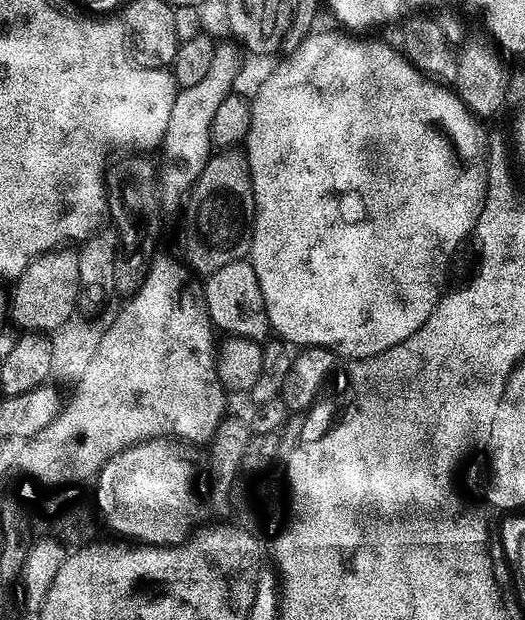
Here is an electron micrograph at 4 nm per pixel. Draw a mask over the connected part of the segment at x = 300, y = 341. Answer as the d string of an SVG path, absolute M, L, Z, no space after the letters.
M321 30L309 33L302 43L293 51L284 55L282 62L266 76L257 90L257 95L251 98L251 128L247 132L243 143L245 158L249 162L251 172L251 184L253 185L253 199L255 200L255 212L253 213L253 242L249 245L248 261L253 263L255 276L259 276L259 288L263 288L263 304L267 304L267 316L272 333L282 342L292 344L297 348L307 346L326 346L327 349L341 354L345 360L360 360L362 358L373 358L377 354L387 352L395 348L407 336L419 332L423 324L431 316L431 312L437 307L437 301L443 296L441 285L445 282L445 273L449 270L449 257L461 246L465 237L472 235L477 229L477 221L481 215L481 209L485 203L485 189L489 187L489 176L487 173L487 137L485 130L477 115L472 114L465 106L465 101L459 97L448 85L442 84L427 74L414 68L414 66L402 56L401 51L394 48L388 41L376 42L373 38L361 38L365 36L354 36L349 32L337 30Z

